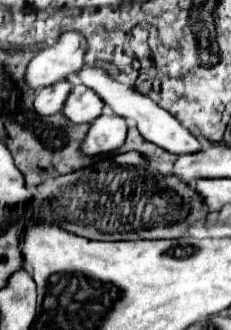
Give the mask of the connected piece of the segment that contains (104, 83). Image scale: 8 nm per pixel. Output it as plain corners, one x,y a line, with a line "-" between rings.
85,66
85,68
79,72
79,78
81,78
81,82
83,82
87,88
95,90
95,92
101,96
101,100
103,100
105,104
109,104
119,116
123,116
123,118
127,118
131,124
135,124
135,128
141,132
141,136
143,136
145,140
149,140
149,142
157,144
159,148
163,148
163,150
167,150
167,152
171,152
171,154
177,154
177,156
181,156
181,154
197,154
197,152
203,150
201,142
199,142
187,128
183,128
167,110
163,110
161,106
157,106
157,104
155,104
153,100
149,100
147,96
143,96
143,94
139,94
137,90
133,90
131,86
127,86
127,84
123,84
123,82
117,82
117,80
111,78
107,72
103,72
103,70
99,70
99,68

